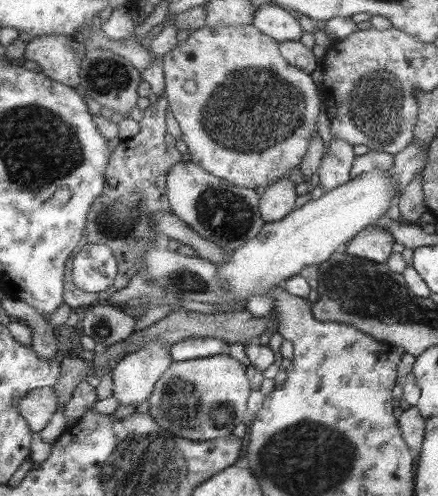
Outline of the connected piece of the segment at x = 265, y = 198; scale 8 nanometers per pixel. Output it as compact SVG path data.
M285 175L274 185L265 188L265 192L260 195L261 218L265 223L280 221L295 208L294 199L297 196L294 186Z

